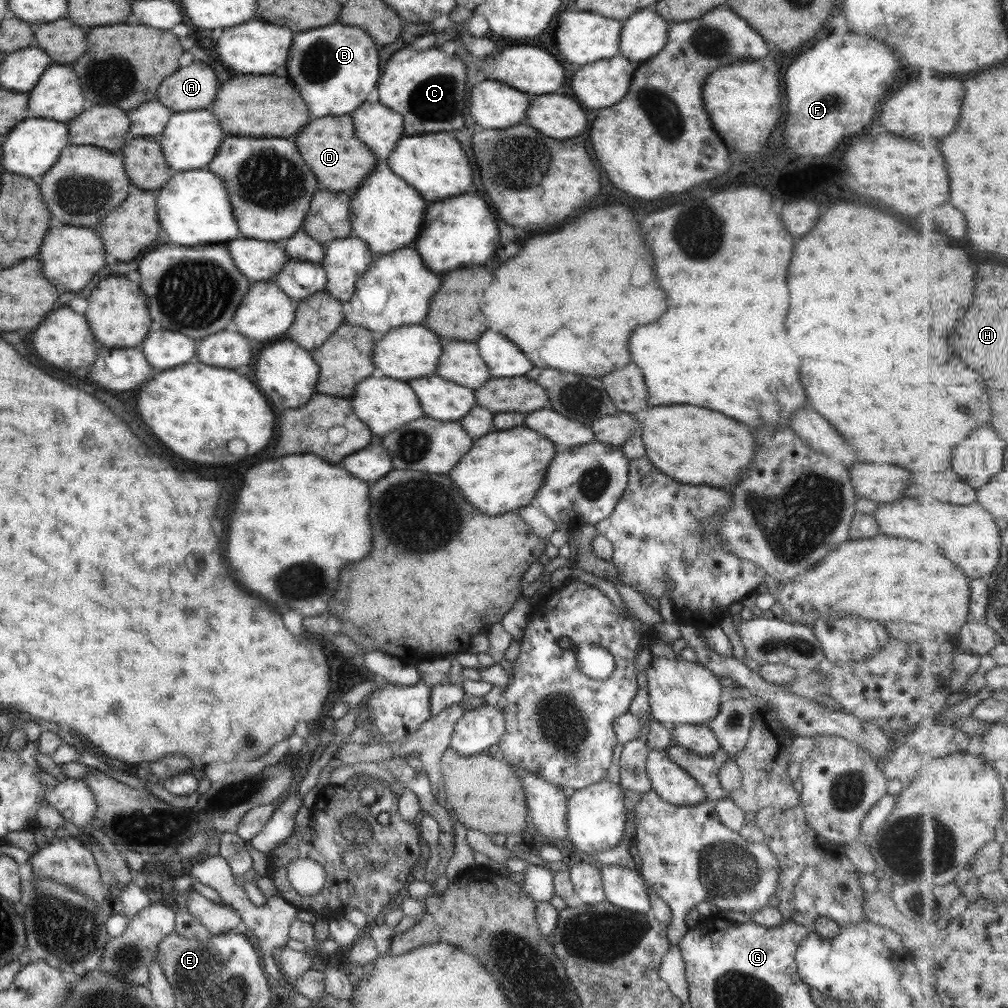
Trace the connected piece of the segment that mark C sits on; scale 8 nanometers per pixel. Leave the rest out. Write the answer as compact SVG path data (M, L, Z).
M401 48L386 61L377 80L379 104L402 116L402 136L457 130L463 124L465 69L457 58L447 58L439 48Z

